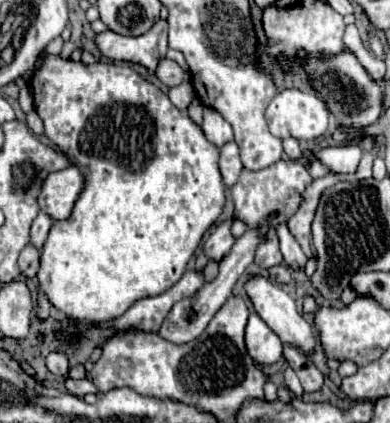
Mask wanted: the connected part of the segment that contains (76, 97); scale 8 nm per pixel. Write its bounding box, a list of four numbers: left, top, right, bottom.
[31,55,225,323]

